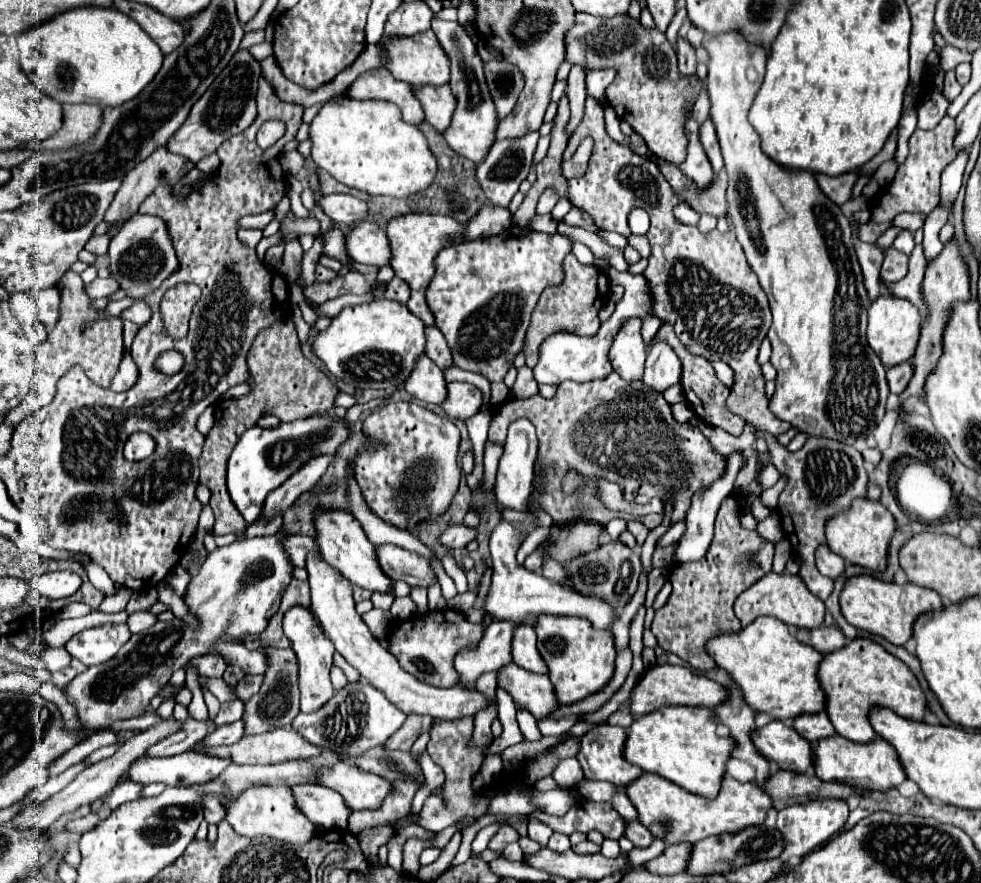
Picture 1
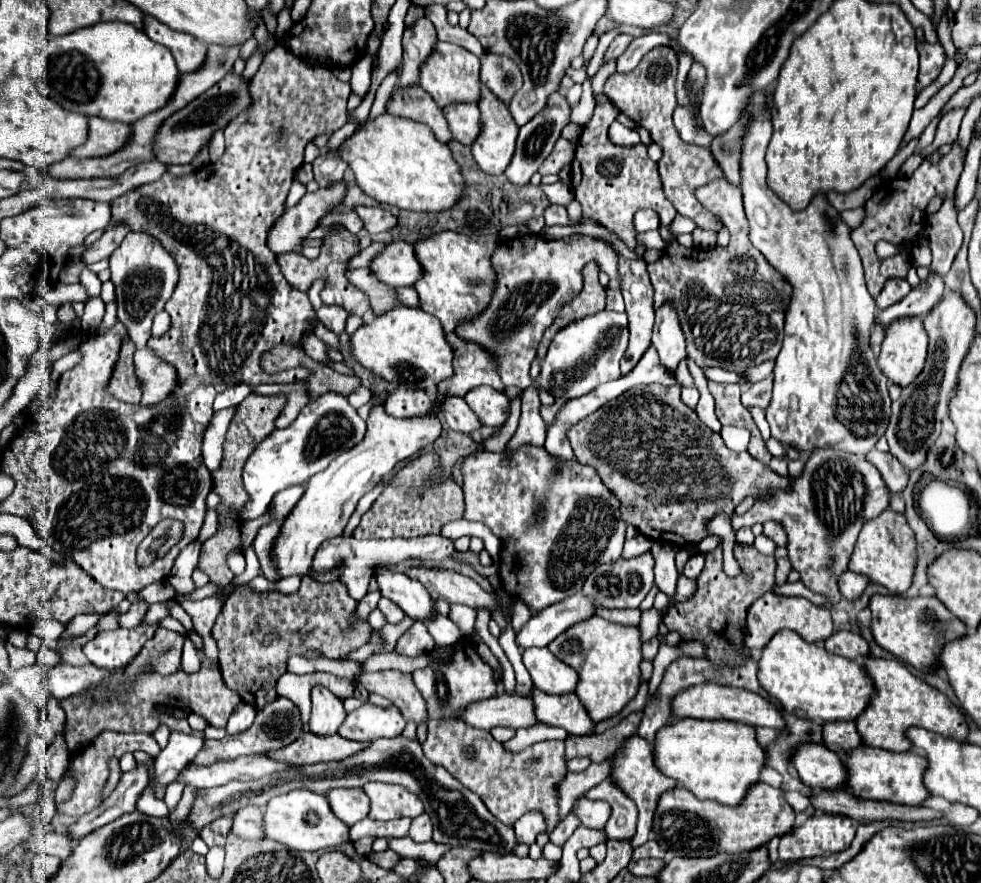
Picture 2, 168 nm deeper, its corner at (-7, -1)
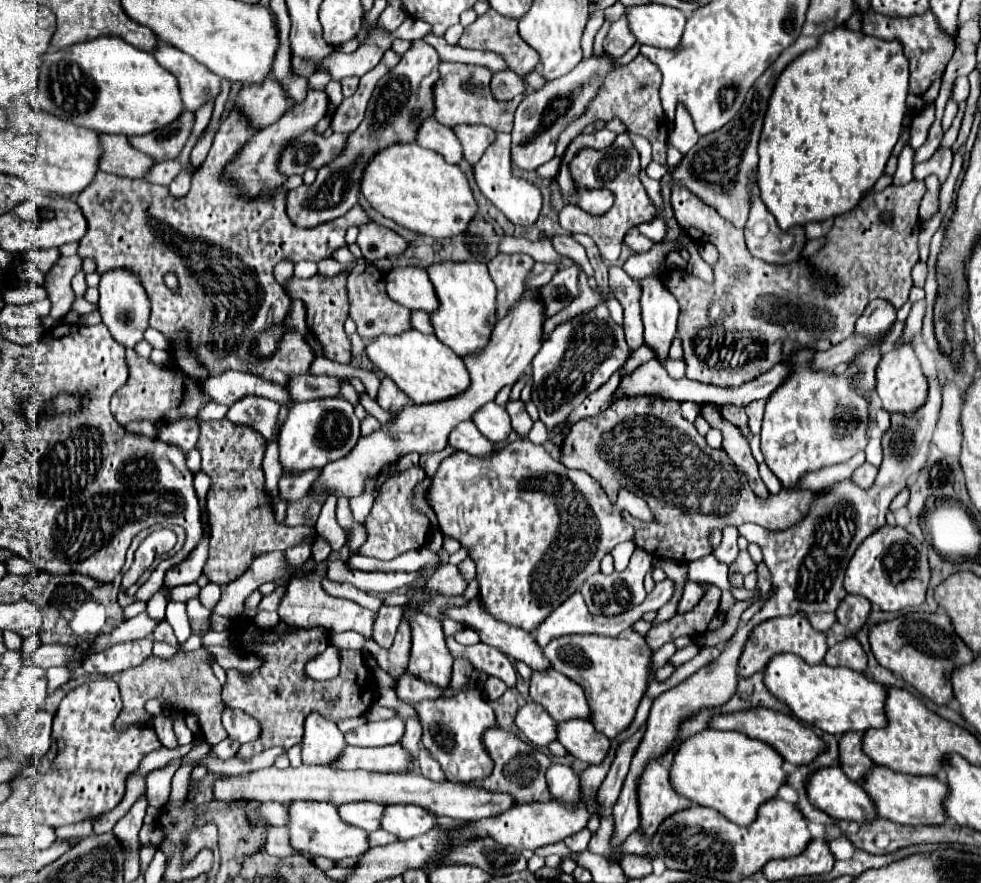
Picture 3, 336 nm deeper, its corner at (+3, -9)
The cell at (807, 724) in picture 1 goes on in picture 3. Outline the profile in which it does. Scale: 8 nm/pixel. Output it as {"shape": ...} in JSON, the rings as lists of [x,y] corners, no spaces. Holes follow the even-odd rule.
{"shape":[[[847,732],[839,738],[839,768],[847,774],[849,780],[863,780],[871,768],[871,758],[861,750],[863,732]]]}

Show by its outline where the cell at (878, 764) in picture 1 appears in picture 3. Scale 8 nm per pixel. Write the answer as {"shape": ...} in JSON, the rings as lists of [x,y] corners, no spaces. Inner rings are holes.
{"shape":[[[875,764],[869,770],[869,774],[865,774],[861,786],[873,800],[877,816],[881,818],[907,826],[923,826],[923,824],[929,826],[929,824],[941,824],[945,820],[945,810],[941,802],[947,794],[947,784],[937,776],[913,776],[913,774],[893,772],[885,766]]]}

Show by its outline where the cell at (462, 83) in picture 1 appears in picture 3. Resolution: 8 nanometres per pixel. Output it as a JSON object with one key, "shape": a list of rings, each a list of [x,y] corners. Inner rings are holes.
{"shape":[[[495,132],[495,142],[491,142],[491,146],[485,150],[483,158],[473,166],[475,182],[477,182],[479,190],[483,192],[483,196],[489,198],[513,224],[531,226],[541,212],[541,192],[539,192],[539,188],[535,188],[529,182],[525,182],[525,186],[523,186],[523,182],[513,176],[511,160],[509,160],[509,146],[511,146],[511,134]]]}

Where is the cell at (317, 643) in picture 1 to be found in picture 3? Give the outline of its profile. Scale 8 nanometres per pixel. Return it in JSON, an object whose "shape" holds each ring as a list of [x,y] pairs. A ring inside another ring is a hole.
{"shape":[[[307,714],[305,736],[303,736],[303,764],[331,764],[343,750],[345,740],[343,732],[335,722],[327,722],[327,718],[319,714]]]}

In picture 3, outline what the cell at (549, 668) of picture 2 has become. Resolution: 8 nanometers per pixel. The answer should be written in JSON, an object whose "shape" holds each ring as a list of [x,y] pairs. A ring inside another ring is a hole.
{"shape":[[[539,670],[531,674],[529,694],[541,704],[555,722],[569,718],[589,718],[589,704],[583,688],[557,670]]]}

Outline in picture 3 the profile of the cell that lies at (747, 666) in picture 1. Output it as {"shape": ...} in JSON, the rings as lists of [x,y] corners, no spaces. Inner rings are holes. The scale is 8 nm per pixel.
{"shape":[[[775,654],[771,662],[767,662],[763,670],[763,682],[767,690],[785,702],[795,718],[803,724],[821,728],[827,734],[841,736],[849,730],[869,730],[885,726],[885,686],[879,682],[867,680],[861,672],[853,672],[847,668],[829,668],[825,664],[807,666],[795,654]]]}

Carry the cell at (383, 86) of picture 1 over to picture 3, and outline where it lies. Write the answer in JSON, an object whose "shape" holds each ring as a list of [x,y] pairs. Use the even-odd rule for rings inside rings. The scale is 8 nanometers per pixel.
{"shape":[[[433,116],[423,120],[423,124],[419,126],[419,134],[415,136],[415,142],[421,148],[441,154],[449,164],[459,164],[463,158],[461,144],[459,144],[457,136],[453,134],[453,130],[435,122]]]}

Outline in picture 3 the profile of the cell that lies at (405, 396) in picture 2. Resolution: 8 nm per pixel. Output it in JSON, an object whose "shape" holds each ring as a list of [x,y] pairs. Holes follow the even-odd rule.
{"shape":[[[385,378],[385,380],[381,382],[377,402],[379,402],[379,406],[381,406],[383,410],[387,410],[387,412],[399,412],[399,410],[403,410],[403,406],[409,404],[409,398],[407,398],[407,394],[403,394],[389,378]]]}

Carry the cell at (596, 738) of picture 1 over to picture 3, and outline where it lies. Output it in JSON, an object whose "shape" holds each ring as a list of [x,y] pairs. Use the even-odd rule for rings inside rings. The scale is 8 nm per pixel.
{"shape":[[[647,762],[647,770],[643,770],[643,774],[639,776],[639,812],[641,812],[641,830],[647,838],[651,838],[655,834],[655,830],[659,828],[659,824],[671,816],[673,812],[679,812],[683,808],[689,808],[693,802],[679,796],[671,784],[669,784],[669,770],[663,768],[659,762]]]}

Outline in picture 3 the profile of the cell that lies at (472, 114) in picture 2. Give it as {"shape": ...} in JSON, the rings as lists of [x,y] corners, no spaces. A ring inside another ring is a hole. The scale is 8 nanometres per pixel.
{"shape":[[[453,126],[451,128],[455,132],[455,136],[461,142],[463,148],[463,158],[471,164],[475,164],[481,154],[485,152],[485,148],[493,142],[495,132],[487,126]]]}

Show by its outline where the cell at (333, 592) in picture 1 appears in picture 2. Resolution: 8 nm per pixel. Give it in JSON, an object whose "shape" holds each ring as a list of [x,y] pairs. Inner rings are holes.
{"shape":[[[497,694],[497,698],[491,698],[489,702],[475,702],[465,710],[463,722],[483,730],[491,730],[495,726],[519,730],[541,724],[535,716],[533,698],[519,694]]]}

